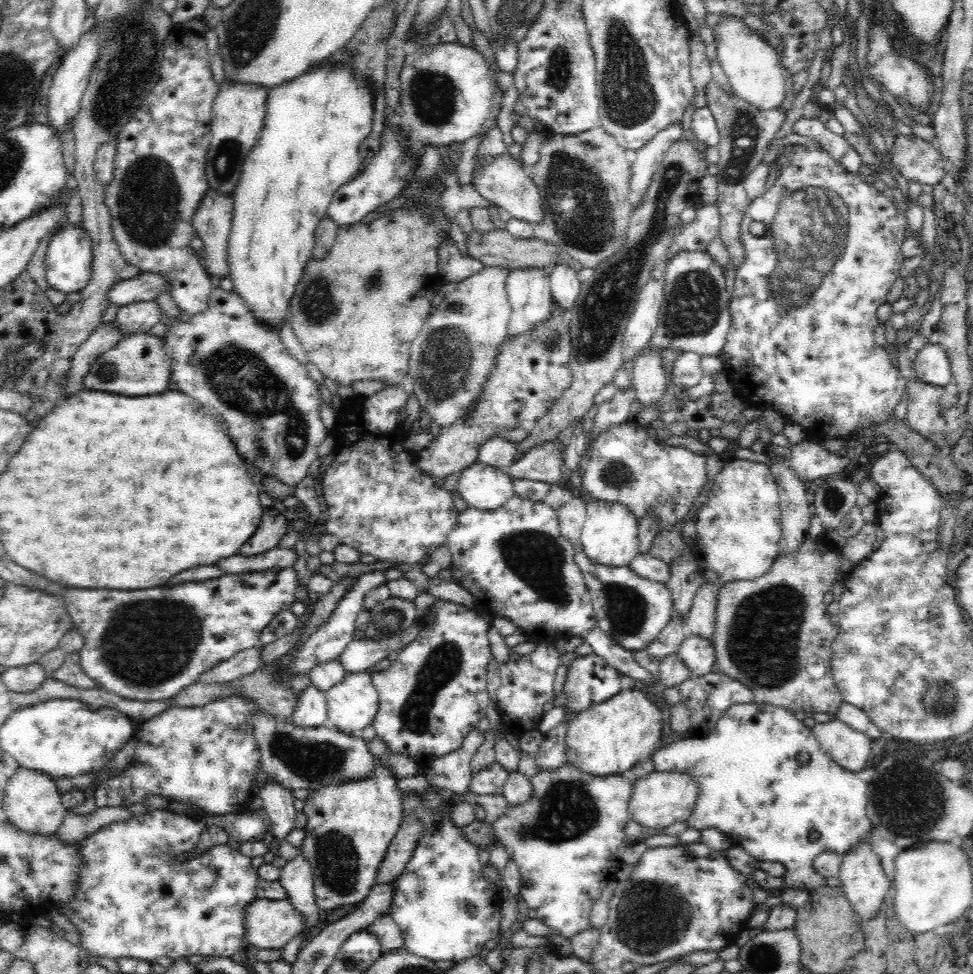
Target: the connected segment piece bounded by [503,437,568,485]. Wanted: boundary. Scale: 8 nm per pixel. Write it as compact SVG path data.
M562 439L544 441L534 446L531 446L520 458L516 464L503 468L513 479L525 478L536 482L548 482L551 485L557 484L560 481L564 469L563 460L568 441L564 443Z

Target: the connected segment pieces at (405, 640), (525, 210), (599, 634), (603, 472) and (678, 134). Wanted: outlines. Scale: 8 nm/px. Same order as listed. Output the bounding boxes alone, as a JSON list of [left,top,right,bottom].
[[340,623,422,673],[469,152,543,224],[578,626,657,683],[582,419,705,528],[629,120,683,202]]

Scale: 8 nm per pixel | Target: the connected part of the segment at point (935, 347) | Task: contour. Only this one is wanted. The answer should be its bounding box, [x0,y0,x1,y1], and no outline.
[912,343,952,387]

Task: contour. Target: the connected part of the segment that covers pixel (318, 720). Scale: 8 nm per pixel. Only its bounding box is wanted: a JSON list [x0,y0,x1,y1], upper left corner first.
[293,682,328,727]

